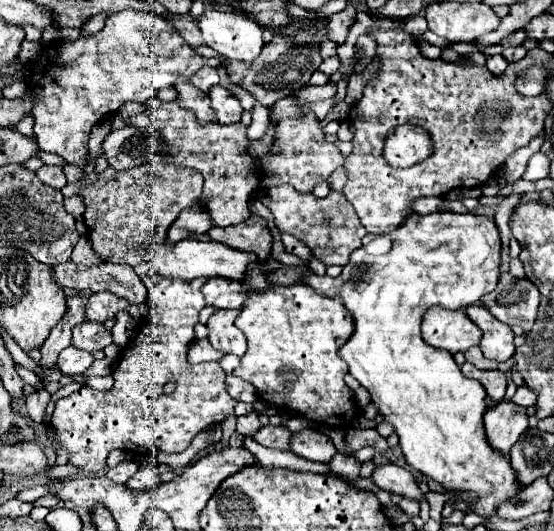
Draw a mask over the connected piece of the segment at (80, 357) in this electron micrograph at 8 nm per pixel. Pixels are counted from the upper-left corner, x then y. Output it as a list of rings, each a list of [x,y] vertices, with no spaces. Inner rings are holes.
[[[67,347],[57,359],[57,369],[61,369],[61,373],[65,375],[79,375],[85,369],[89,369],[91,363],[93,363],[91,353],[81,351],[77,347]]]

